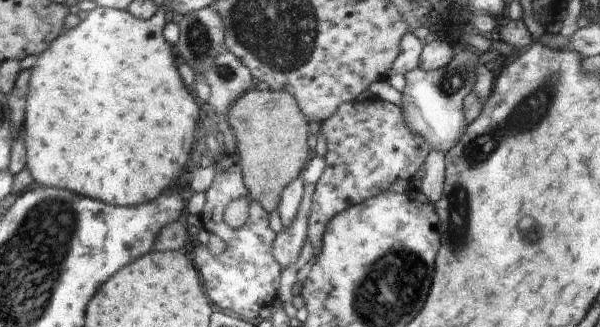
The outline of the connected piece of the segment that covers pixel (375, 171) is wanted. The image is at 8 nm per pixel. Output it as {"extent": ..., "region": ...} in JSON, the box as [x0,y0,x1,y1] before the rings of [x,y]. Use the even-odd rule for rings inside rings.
{"extent":[308,98,431,256],"region":[[[380,98],[343,102],[320,127],[327,141],[326,167],[312,196],[308,222],[308,240],[315,256],[321,252],[323,235],[335,215],[381,194],[399,178],[411,181],[431,151],[421,136],[409,130],[400,106]]]}

